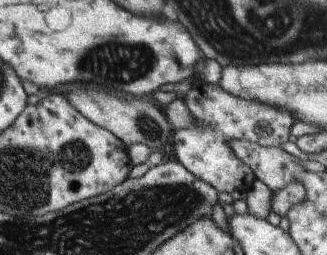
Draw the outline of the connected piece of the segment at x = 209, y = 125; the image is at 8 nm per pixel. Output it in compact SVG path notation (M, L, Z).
M200 78L194 80L183 101L192 115L194 127L174 130L171 137L174 157L194 177L208 183L217 192L230 193L234 189L246 192L255 179L251 169L232 153L226 143L247 141L280 148L280 145L287 141L290 127L296 121L284 109L274 109L256 99L242 99L230 95L217 83L204 83Z

